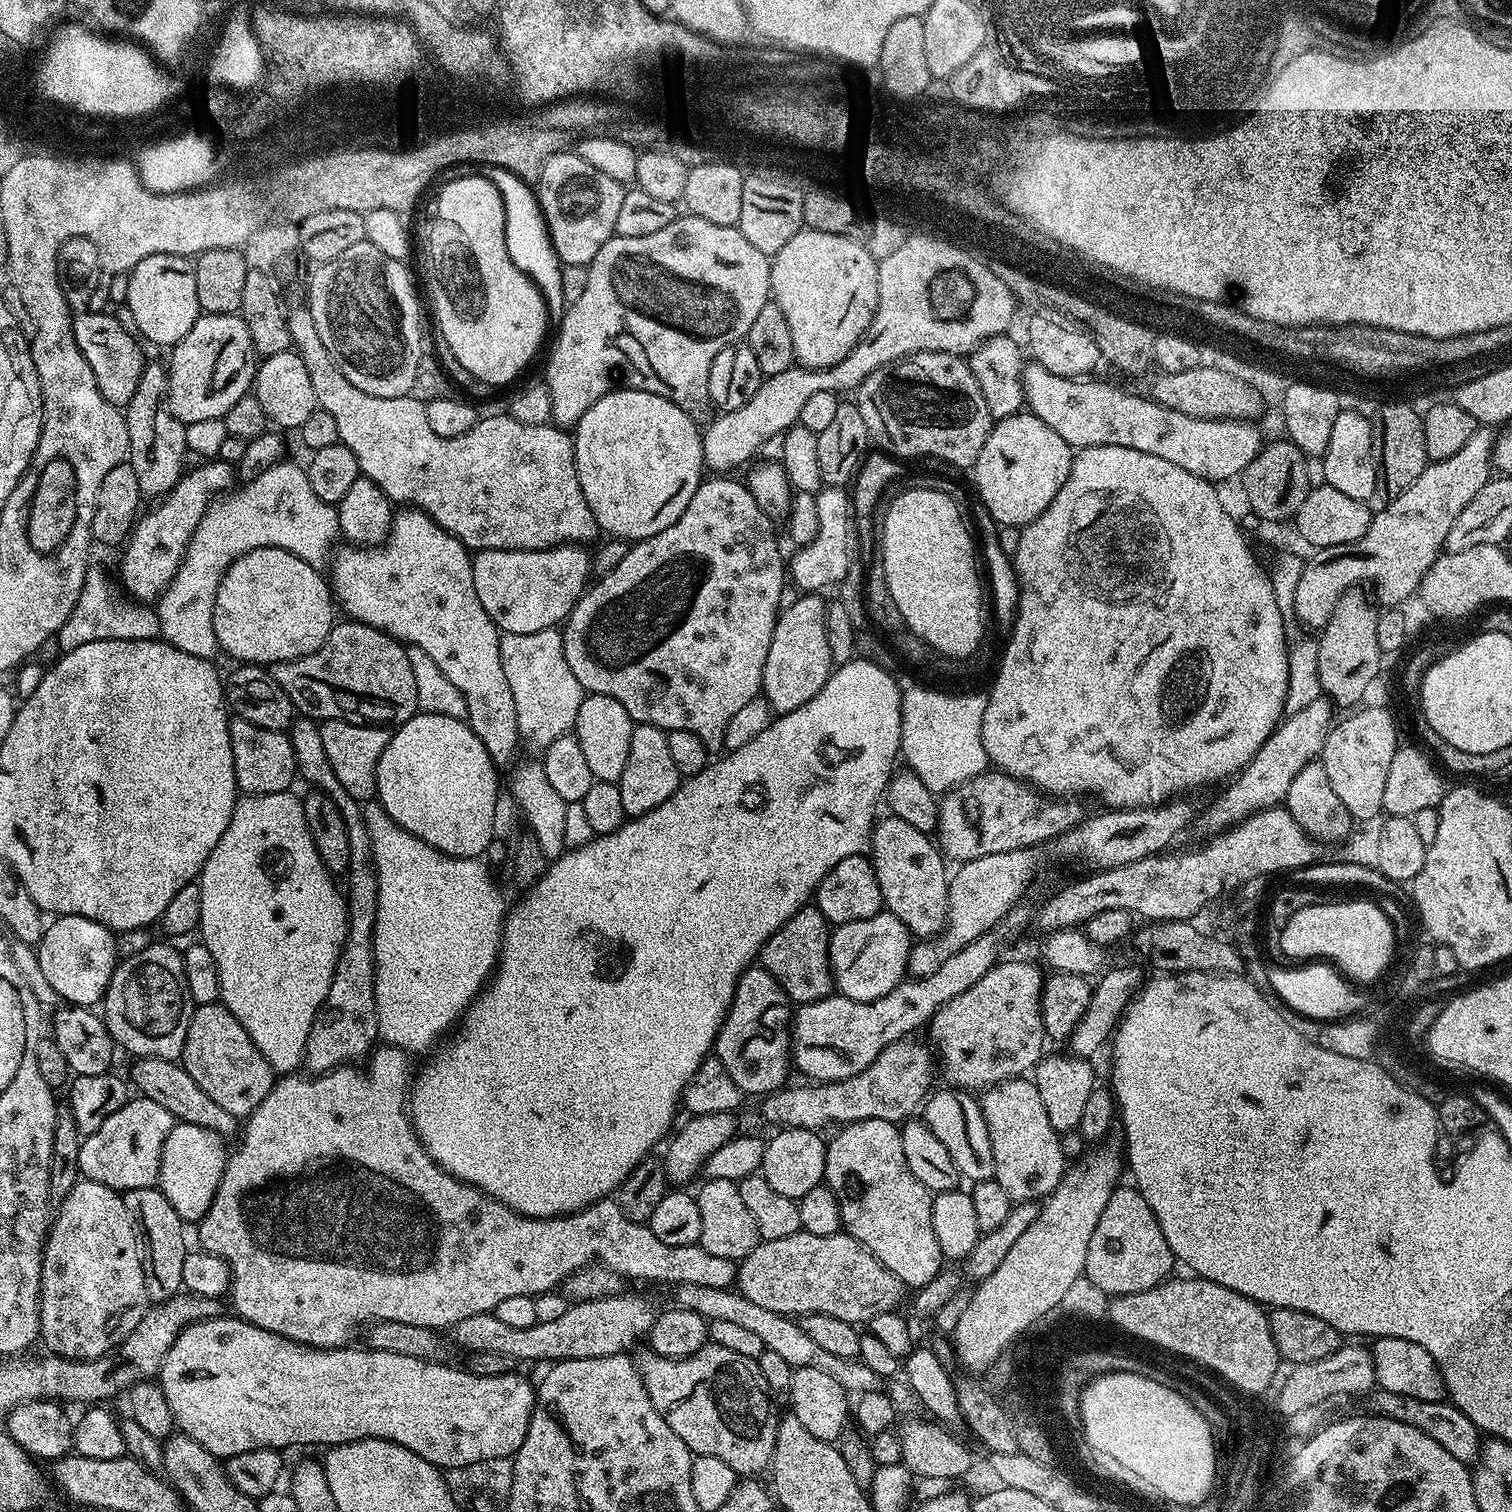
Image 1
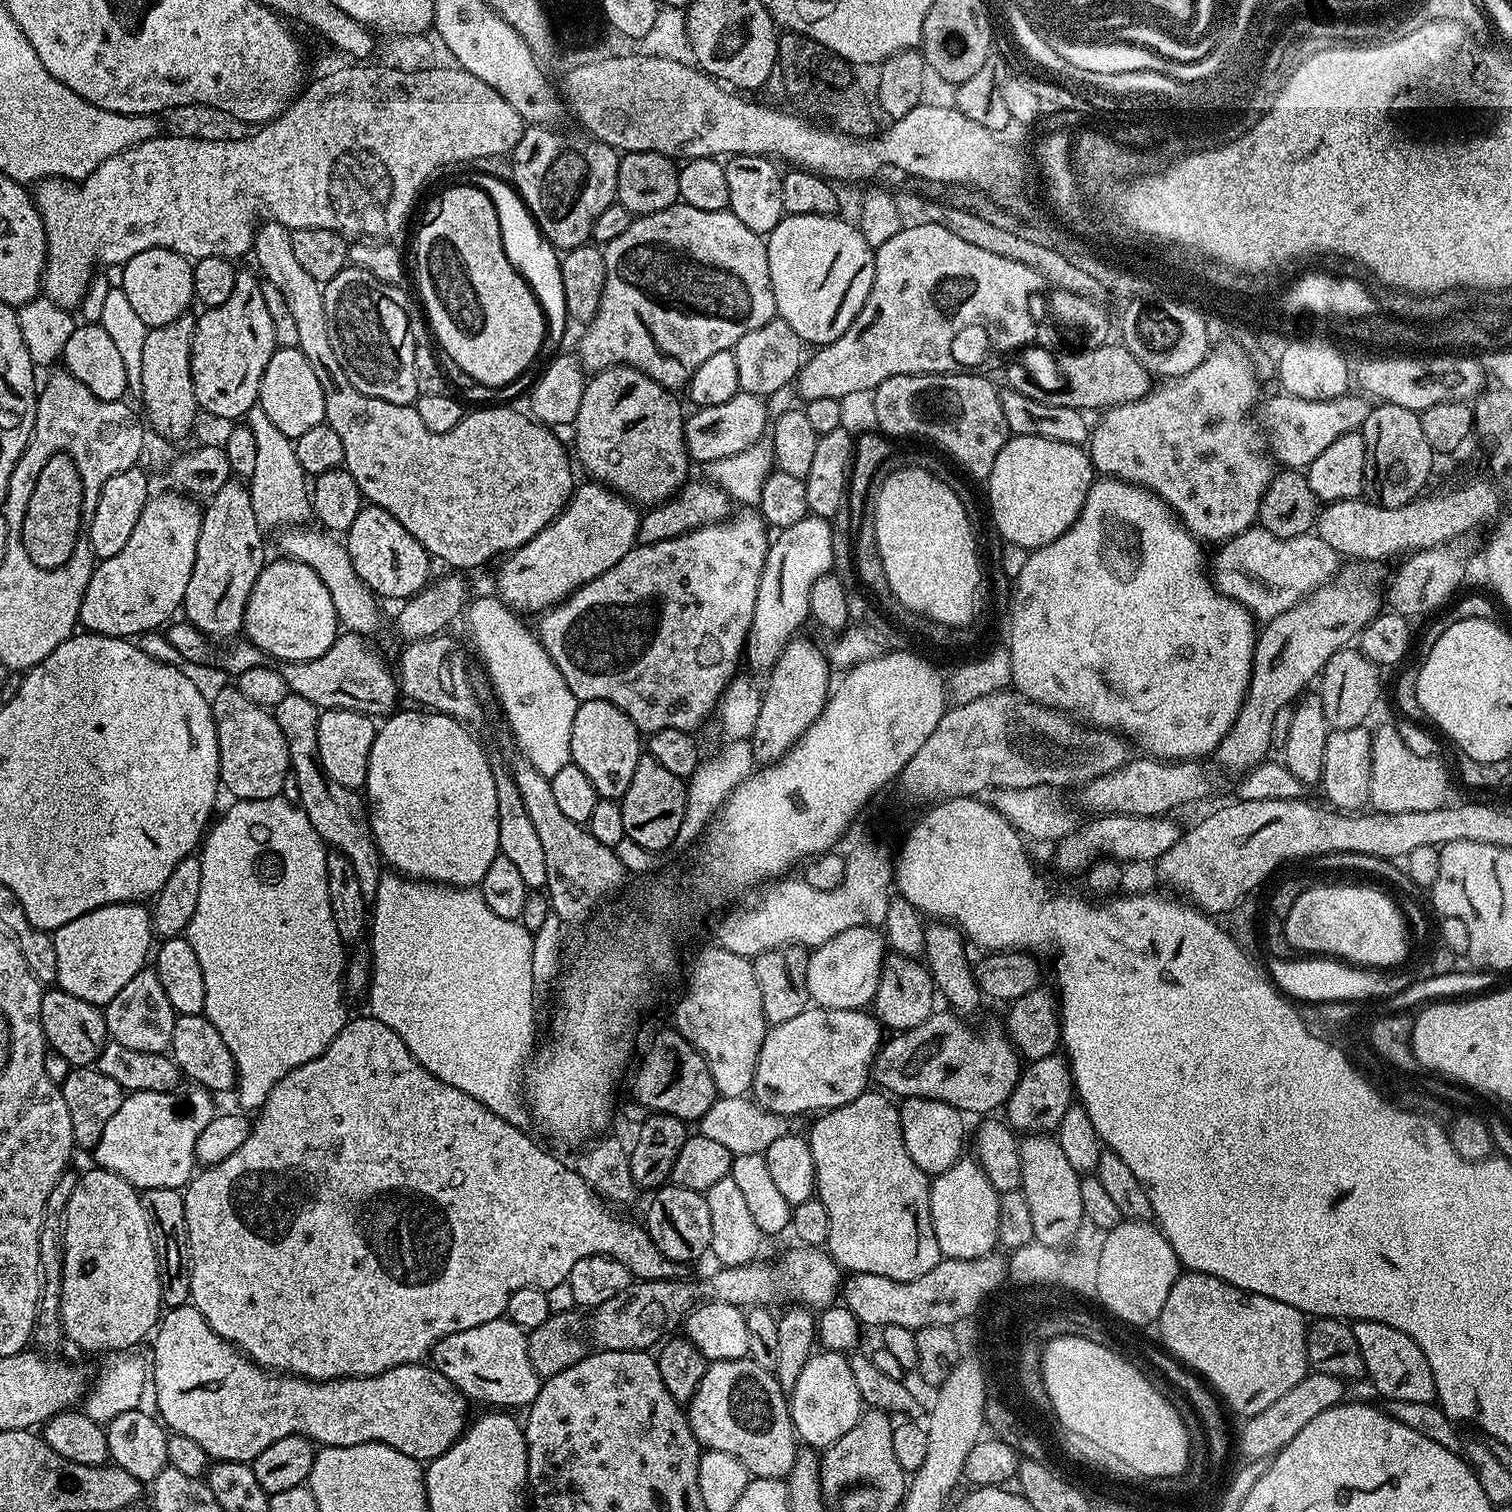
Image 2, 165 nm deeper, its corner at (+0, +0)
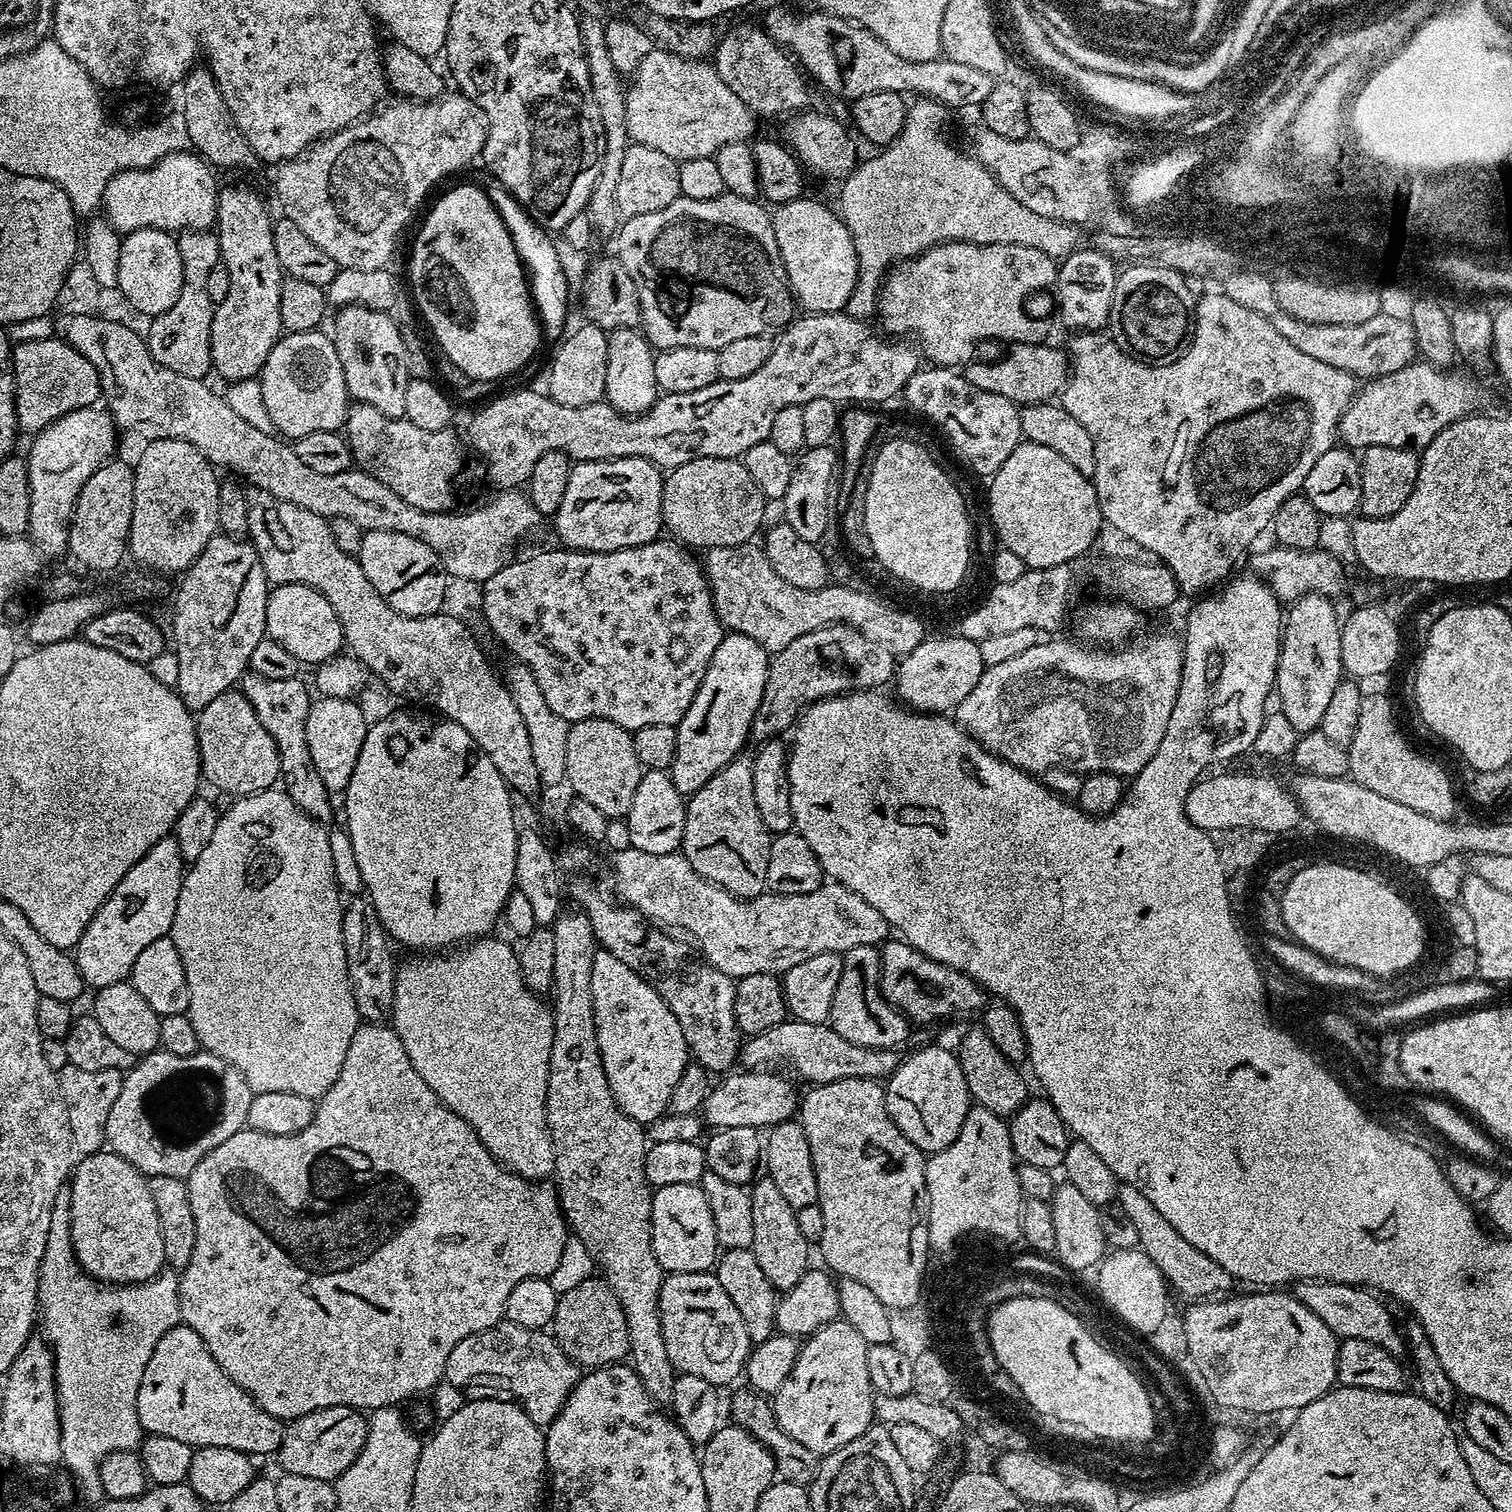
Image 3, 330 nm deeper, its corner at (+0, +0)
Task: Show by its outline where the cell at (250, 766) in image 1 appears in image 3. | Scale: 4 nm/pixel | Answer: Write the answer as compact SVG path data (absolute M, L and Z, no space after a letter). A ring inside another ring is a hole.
M229 690L218 694L210 706L196 716L196 741L200 747L200 770L205 781L208 780L216 788L229 792L229 797L252 796L256 792L266 792L273 787L272 783L280 780L280 755L278 746L274 746L274 738L266 734L266 726L258 722L258 714L254 714L254 706L245 698L243 691Z

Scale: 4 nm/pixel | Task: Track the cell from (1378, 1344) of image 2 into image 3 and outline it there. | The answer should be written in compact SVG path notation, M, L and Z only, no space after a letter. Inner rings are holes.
M1301 1282L1295 1285L1294 1295L1310 1311L1318 1314L1318 1318L1322 1318L1322 1322L1326 1322L1326 1326L1330 1326L1330 1330L1337 1338L1346 1340L1362 1338L1366 1342L1374 1342L1374 1346L1380 1346L1382 1350L1393 1354L1400 1354L1400 1351L1405 1351L1405 1333L1402 1328L1396 1325L1391 1310L1383 1304L1385 1301L1369 1289L1357 1288L1352 1284Z

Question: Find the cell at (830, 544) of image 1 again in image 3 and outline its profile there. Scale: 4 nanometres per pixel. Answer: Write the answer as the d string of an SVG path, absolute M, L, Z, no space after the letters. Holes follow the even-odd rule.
M728 632L722 642L718 642L718 650L714 650L714 658L710 658L710 666L694 694L694 702L690 702L690 710L686 710L676 729L678 750L674 754L670 775L680 792L691 794L698 791L714 778L714 774L718 774L718 770L741 755L740 747L750 740L752 723L762 702L762 690L766 690L769 663L770 653L754 638L746 638L746 634Z

